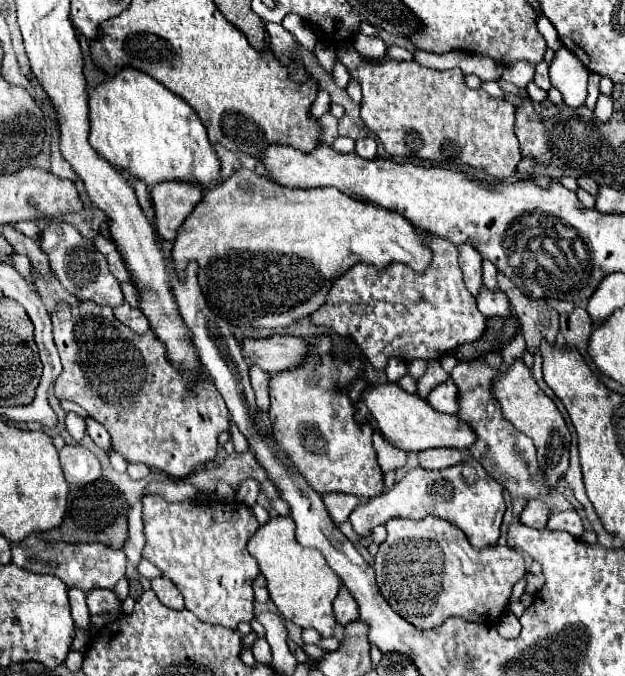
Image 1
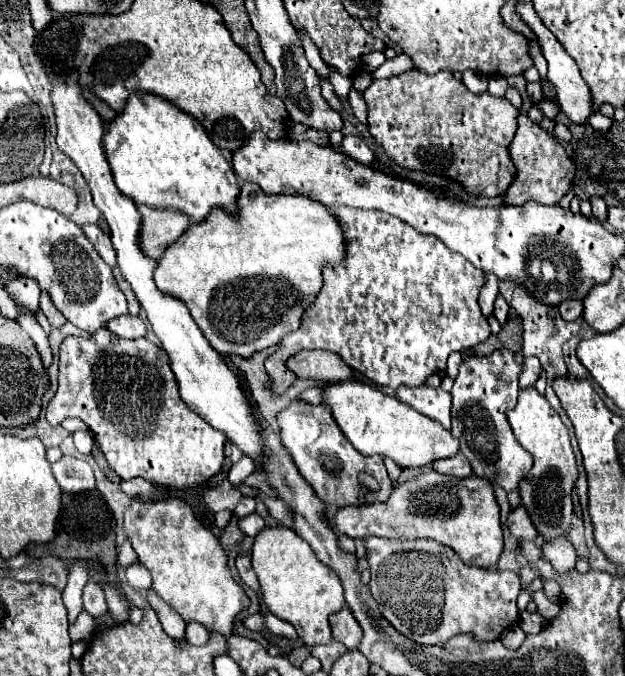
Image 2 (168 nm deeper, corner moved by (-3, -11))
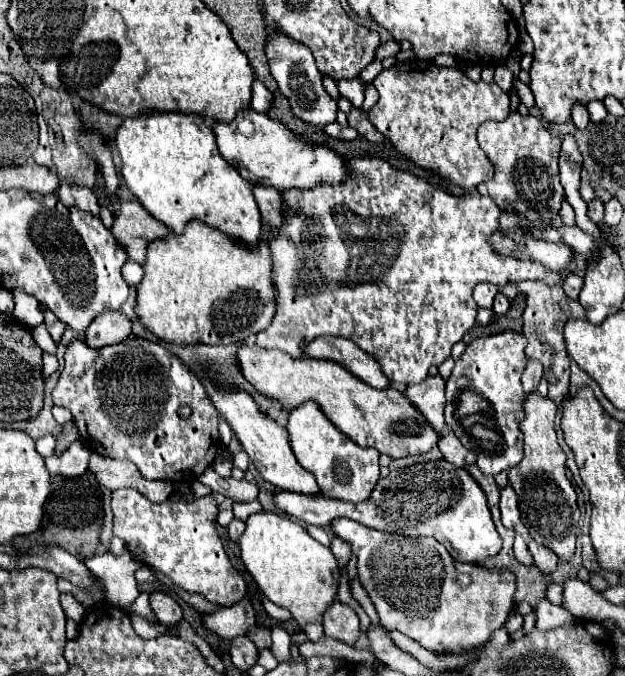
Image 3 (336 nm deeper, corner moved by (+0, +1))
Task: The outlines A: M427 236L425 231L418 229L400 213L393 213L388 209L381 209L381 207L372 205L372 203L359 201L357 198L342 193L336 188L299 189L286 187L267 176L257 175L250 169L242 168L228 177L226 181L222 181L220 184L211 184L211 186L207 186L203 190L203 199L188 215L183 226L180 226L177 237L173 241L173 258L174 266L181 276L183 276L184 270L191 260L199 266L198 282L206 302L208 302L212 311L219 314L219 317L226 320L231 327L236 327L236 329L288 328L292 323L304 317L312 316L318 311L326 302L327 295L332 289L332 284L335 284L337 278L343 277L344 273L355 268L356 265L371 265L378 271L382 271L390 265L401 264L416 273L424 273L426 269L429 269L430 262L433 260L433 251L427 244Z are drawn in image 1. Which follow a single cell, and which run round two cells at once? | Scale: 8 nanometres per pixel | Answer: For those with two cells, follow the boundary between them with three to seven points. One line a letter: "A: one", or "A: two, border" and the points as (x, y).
A: one

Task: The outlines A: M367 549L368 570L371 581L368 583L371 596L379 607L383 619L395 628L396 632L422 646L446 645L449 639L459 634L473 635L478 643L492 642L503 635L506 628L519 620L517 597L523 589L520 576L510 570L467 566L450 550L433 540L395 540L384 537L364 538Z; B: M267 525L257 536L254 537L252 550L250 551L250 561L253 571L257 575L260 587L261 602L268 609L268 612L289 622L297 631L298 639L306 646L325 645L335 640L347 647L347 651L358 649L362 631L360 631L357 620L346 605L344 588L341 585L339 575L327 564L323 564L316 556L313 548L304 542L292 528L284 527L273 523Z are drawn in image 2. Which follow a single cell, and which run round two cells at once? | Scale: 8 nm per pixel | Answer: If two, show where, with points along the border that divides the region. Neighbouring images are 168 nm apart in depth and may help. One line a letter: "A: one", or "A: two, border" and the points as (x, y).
A: one
B: two, border (346, 605), (343, 605), (328, 618), (332, 639)

